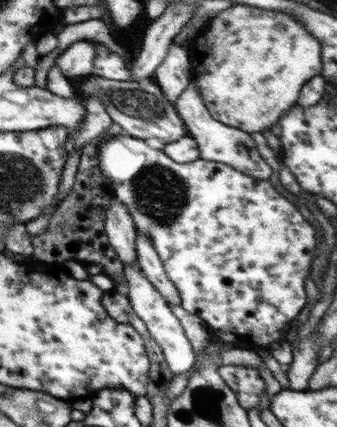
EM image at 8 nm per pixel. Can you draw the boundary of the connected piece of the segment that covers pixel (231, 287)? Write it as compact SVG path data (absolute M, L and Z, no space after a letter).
M112 135L106 137L98 147L100 171L109 178L116 197L128 210L133 218L136 231L144 233L152 240L153 247L160 257L167 277L175 284L180 292L182 304L189 313L197 315L207 327L213 327L217 333L221 333L223 339L233 342L233 335L237 337L255 337L265 339L263 345L270 345L274 341L281 340L285 330L296 320L301 309L306 305L305 278L311 271L311 252L315 249L316 230L307 222L297 206L281 196L275 186L269 180L256 180L254 177L241 173L238 169L216 161L197 159L189 163L180 164L170 159L163 150L151 148L145 140L127 135Z

